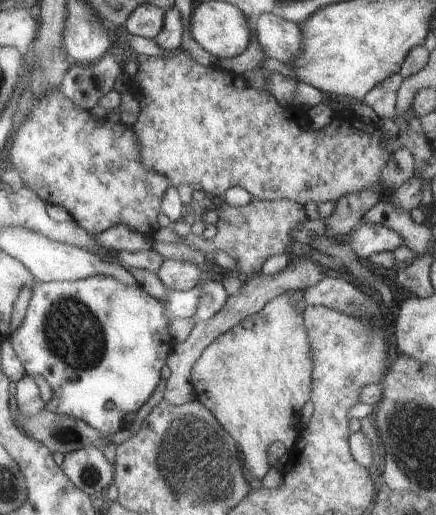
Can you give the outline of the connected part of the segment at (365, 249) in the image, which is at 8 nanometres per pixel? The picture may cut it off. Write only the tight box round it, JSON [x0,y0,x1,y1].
[343,225,403,259]

